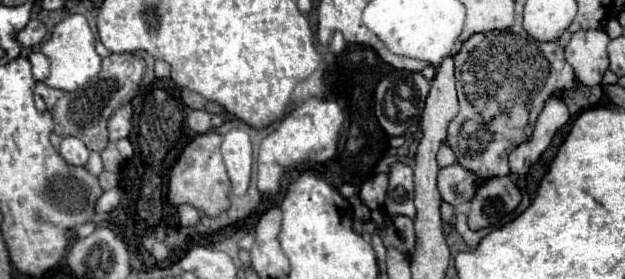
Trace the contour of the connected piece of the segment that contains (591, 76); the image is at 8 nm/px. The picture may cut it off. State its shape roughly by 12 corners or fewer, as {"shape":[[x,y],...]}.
{"shape":[[603,29],[577,31],[565,57],[583,85],[609,67]]}

